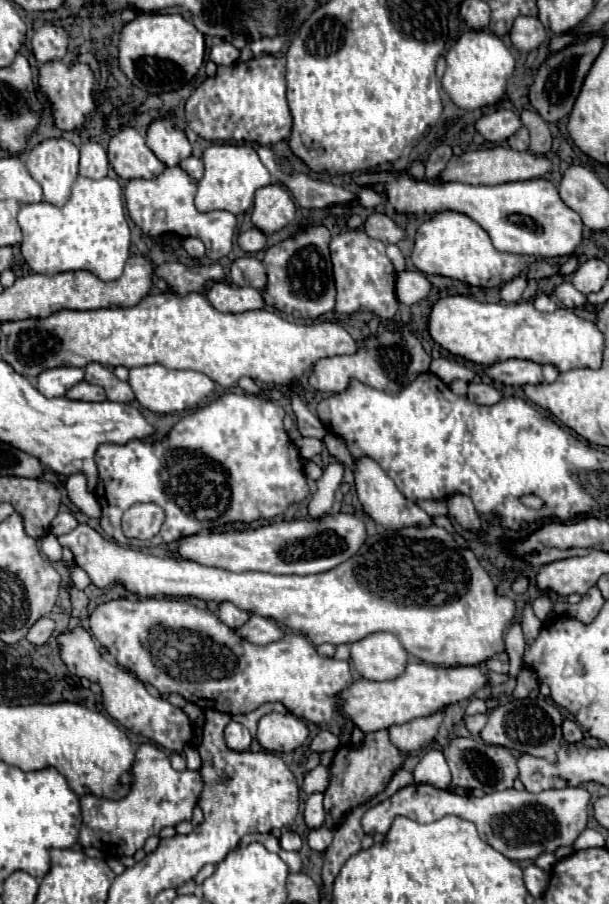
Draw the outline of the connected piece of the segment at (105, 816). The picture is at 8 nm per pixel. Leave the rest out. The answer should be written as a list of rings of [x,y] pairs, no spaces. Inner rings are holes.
[[[141,743],[135,751],[135,763],[131,765],[129,773],[131,787],[125,797],[81,797],[81,847],[95,847],[109,857],[133,857],[133,853],[143,847],[147,837],[159,835],[163,827],[175,827],[181,821],[191,819],[199,793],[203,789],[203,777],[199,771],[175,771],[165,751],[161,751],[153,743]]]

